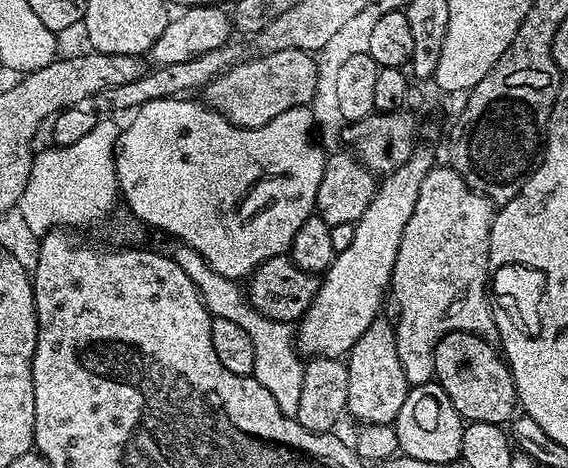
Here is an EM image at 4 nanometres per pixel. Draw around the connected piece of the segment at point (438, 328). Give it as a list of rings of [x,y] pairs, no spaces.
[[[448,165],[434,166],[427,177],[423,177],[423,185],[419,185],[419,201],[415,201],[415,213],[411,213],[407,229],[403,229],[391,284],[391,303],[393,299],[397,310],[393,323],[395,345],[399,349],[399,365],[403,365],[403,373],[411,385],[428,383],[434,378],[433,354],[438,341],[447,333],[466,331],[481,335],[494,345],[501,342],[493,319],[489,273],[489,238],[494,214],[494,204],[471,189],[464,177]]]

